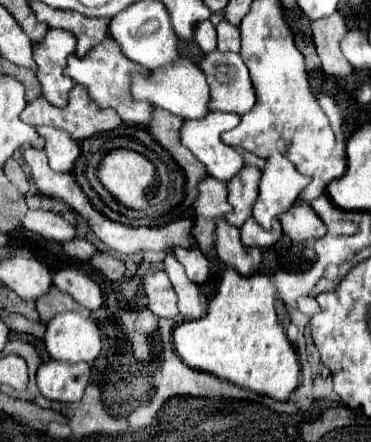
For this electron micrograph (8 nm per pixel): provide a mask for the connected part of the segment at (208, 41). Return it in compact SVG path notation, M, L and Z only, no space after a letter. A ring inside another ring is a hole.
M209 20L201 22L201 24L195 28L195 40L197 40L197 44L201 46L201 50L203 50L203 52L215 50L215 48L217 48L215 26L213 26Z

